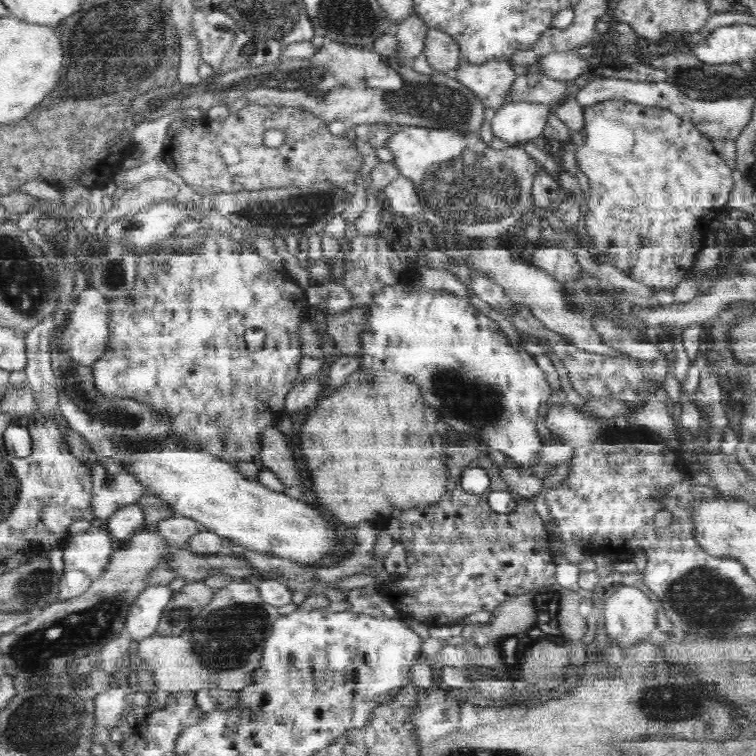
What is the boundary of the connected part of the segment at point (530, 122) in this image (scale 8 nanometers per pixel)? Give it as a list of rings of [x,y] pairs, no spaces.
[[[520,100],[508,102],[495,112],[491,120],[493,134],[509,145],[531,141],[543,135],[548,117],[558,103]]]

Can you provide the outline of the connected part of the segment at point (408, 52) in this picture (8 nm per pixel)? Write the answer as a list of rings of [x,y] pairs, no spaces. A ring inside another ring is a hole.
[[[413,8],[408,16],[400,19],[394,28],[394,34],[401,46],[401,53],[396,56],[396,59],[400,63],[411,63],[423,52],[430,29],[432,29],[431,25],[422,18],[422,15],[418,15],[416,8]]]

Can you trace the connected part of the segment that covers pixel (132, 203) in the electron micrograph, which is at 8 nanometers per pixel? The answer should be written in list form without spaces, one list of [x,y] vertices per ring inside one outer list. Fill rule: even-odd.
[[[148,178],[133,189],[127,190],[115,201],[114,208],[102,216],[102,221],[110,225],[119,218],[134,214],[152,206],[160,200],[175,198],[178,185],[168,178]]]

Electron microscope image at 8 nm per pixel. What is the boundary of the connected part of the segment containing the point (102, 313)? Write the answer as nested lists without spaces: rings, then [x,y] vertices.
[[[88,286],[79,294],[70,315],[69,325],[63,328],[64,347],[68,355],[74,357],[76,363],[93,366],[108,352],[108,346],[112,342],[112,315],[111,299],[106,298],[101,292]]]

